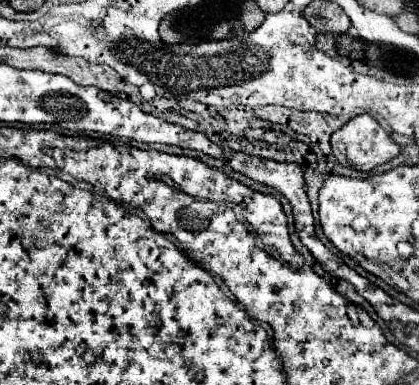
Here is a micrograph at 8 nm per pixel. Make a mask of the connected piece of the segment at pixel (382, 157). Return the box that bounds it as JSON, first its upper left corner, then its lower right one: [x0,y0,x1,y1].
[331,114,399,172]

